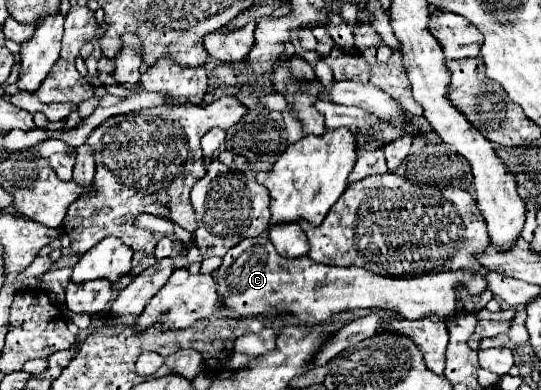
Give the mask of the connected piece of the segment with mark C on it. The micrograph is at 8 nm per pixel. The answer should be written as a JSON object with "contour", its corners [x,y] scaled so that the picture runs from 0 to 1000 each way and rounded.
{"contour":[[[453,610],[412,656],[412,677],[397,697],[401,749],[409,754],[412,790],[431,795],[434,815],[475,815],[494,790],[516,785],[523,800],[553,815],[556,831],[593,831],[612,805],[665,790],[730,795],[752,821],[778,821],[808,810],[830,821],[845,800],[845,738],[885,759],[900,744],[896,703],[885,697],[811,697],[767,713],[719,713],[689,703],[660,682],[604,682],[586,677],[571,656],[523,662],[508,646],[497,610]]]}

